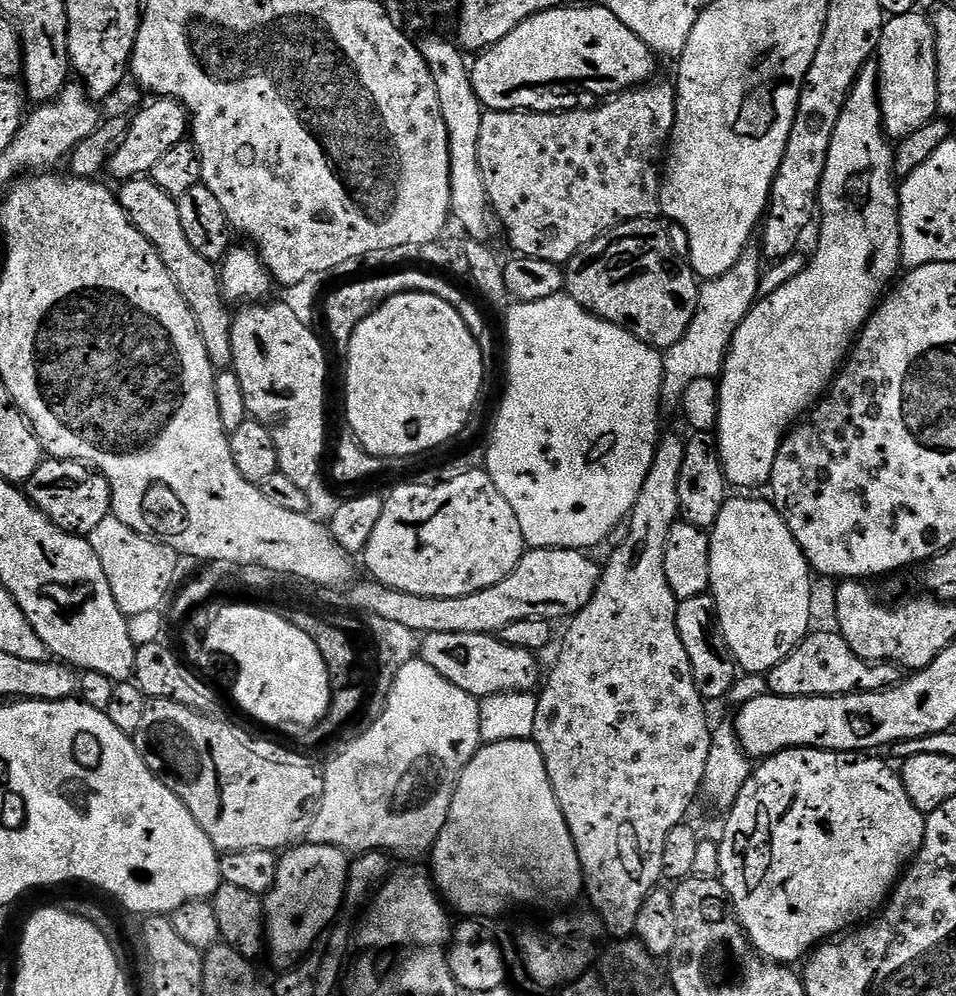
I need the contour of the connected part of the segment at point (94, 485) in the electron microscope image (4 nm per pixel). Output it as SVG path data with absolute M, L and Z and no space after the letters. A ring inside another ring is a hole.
M45 459L26 481L26 495L42 515L73 536L88 538L112 510L112 485L108 479L78 460Z

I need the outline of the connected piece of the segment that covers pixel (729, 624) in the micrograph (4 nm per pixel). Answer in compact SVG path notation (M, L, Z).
M736 494L736 497L725 499L722 510L718 514L718 518L712 523L710 529L710 594L716 599L715 619L718 621L718 630L724 636L724 641L728 644L732 657L735 658L737 665L741 669L744 668L748 672L760 672L766 674L774 666L778 666L778 662L782 662L787 658L797 646L803 642L805 636L809 635L812 624L812 579L814 573L808 567L808 560L804 556L804 551L798 546L798 542L794 538L794 534L790 534L790 530L786 526L786 522L780 516L780 511L776 505L764 500L751 500L751 495Z

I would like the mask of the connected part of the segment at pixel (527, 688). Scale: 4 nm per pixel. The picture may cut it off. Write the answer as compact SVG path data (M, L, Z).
M427 633L421 639L418 656L434 666L442 678L477 698L496 696L500 692L535 693L542 684L537 653L505 644L496 634Z

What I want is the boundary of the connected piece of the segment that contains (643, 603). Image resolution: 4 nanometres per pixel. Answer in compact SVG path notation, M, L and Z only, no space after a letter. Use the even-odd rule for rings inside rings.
M664 434L664 435L661 435L661 438L660 438L660 442L659 442L659 444L657 444L657 446L656 446L656 453L655 453L655 454L654 454L654 462L653 462L653 463L652 463L652 465L651 465L651 466L650 466L650 474L646 474L646 482L642 482L642 494L638 494L638 502L634 502L634 506L633 506L633 507L632 507L632 515L631 515L631 517L630 517L630 519L629 519L629 520L628 520L628 521L627 521L627 524L626 524L626 529L627 529L627 528L628 528L628 533L626 533L626 534L625 534L625 536L624 536L624 541L622 541L622 542L621 542L621 544L620 544L620 545L618 545L618 546L617 546L617 548L616 548L616 549L614 549L614 550L613 550L613 552L612 552L612 557L610 557L610 558L609 558L609 560L608 560L608 565L607 565L607 564L606 564L606 563L605 563L605 564L604 564L604 565L603 565L603 568L602 568L602 571L601 571L601 573L600 573L600 581L599 581L599 582L598 582L598 586L597 586L597 587L596 587L596 589L595 589L595 590L594 590L594 598L590 598L590 602L589 602L589 603L588 603L588 605L587 605L587 606L585 606L585 608L583 608L583 610L582 610L582 611L581 611L581 612L577 612L577 613L576 613L576 615L575 615L575 616L573 616L573 617L571 617L571 619L569 619L569 620L568 620L568 621L567 621L567 624L568 624L568 633L566 633L566 634L565 634L565 636L564 636L564 645L562 645L562 646L561 646L561 648L560 648L560 653L558 653L558 654L557 654L557 656L556 656L556 665L554 665L554 666L553 666L553 668L552 668L552 673L550 673L550 674L549 674L549 676L548 676L548 673L547 673L547 676L546 676L546 679L545 679L545 680L544 680L544 681L543 681L543 684L542 684L542 687L541 687L541 688L540 688L540 689L539 689L539 692L538 692L538 699L537 699L537 702L536 702L536 717L535 717L535 718L534 718L534 730L533 730L533 731L532 731L532 735L533 735L533 737L534 737L534 739L535 739L535 741L536 741L536 745L537 745L537 746L538 746L538 747L540 747L540 753L541 753L541 754L542 754L542 758L543 758L543 759L544 759L544 765L545 765L545 766L546 766L546 770L547 770L547 771L548 771L548 777L549 777L549 778L550 778L550 782L551 782L551 783L552 783L552 785L553 785L553 786L554 786L554 794L555 794L555 795L556 795L556 797L557 797L557 798L558 798L558 802L559 802L559 803L560 803L560 805L561 805L561 806L562 806L562 814L563 814L563 815L564 815L564 817L565 817L565 818L566 818L566 826L567 826L567 827L568 827L568 829L569 829L569 830L570 830L570 834L571 834L571 835L572 835L572 837L573 837L573 838L574 838L574 846L575 846L575 847L576 847L576 853L577 853L577 854L578 854L578 858L579 858L579 859L580 859L580 869L582 869L582 871L584 871L584 888L585 888L585 889L586 889L586 896L587 896L587 892L588 892L588 896L589 896L589 898L590 898L590 899L592 899L592 904L593 904L593 906L594 906L594 907L596 907L596 908L597 908L597 910L598 910L598 911L600 911L600 916L601 916L601 917L600 917L600 916L599 916L599 919L600 919L600 920L601 920L601 921L602 921L602 924L603 924L603 920L602 920L602 919L604 919L604 924L605 924L605 926L606 926L606 927L608 927L608 928L609 928L609 930L610 930L610 931L612 931L612 932L613 932L613 934L614 934L614 935L616 935L616 936L620 936L620 937L616 937L616 938L628 938L628 937L631 937L631 936L632 936L632 935L633 935L633 933L635 933L635 931L636 931L636 916L637 916L637 914L639 914L639 913L640 913L640 911L641 911L641 910L642 910L642 906L643 906L643 905L644 905L644 903L645 903L645 902L646 902L646 898L647 898L647 897L648 897L648 896L649 896L649 895L650 895L650 893L652 893L652 891L653 891L653 890L655 890L655 888L657 888L657 886L658 886L658 885L659 885L659 884L660 884L660 883L661 883L661 880L662 880L662 877L663 877L663 876L664 876L664 867L663 867L663 866L662 866L662 849L663 849L663 848L664 848L664 847L666 847L666 834L670 834L670 830L674 830L674 826L678 826L678 825L679 825L679 824L682 824L682 823L685 823L685 820L686 820L686 817L687 817L687 816L684 816L684 815L686 815L686 814L687 814L687 812L688 812L688 811L690 811L690 810L691 810L691 808L692 808L692 803L694 803L694 802L695 802L695 800L696 800L696 795L697 795L697 798L698 798L698 797L699 797L699 796L700 796L700 795L701 795L701 792L702 792L702 789L703 789L703 780L704 780L704 775L705 775L705 774L706 774L706 762L707 762L707 759L708 759L708 757L709 757L709 755L710 755L710 746L711 746L711 738L712 738L712 732L713 732L713 725L712 725L712 724L711 724L711 723L709 723L709 724L708 724L708 712L707 712L707 710L706 710L706 709L704 709L704 707L706 707L706 701L705 701L705 699L704 699L704 697L702 697L702 696L700 696L700 695L699 695L699 694L698 694L698 686L694 686L694 674L693 674L693 673L692 673L692 667L691 667L691 666L690 666L690 658L689 658L689 657L688 657L688 655L687 655L687 654L686 654L686 646L685 646L685 645L684 645L684 643L683 643L683 642L682 642L682 638L681 638L681 637L680 637L680 631L679 631L679 630L678 630L678 626L677 626L677 625L676 625L676 614L677 614L677 611L678 611L678 601L677 601L677 599L676 599L676 595L674 595L674 594L673 594L673 593L672 593L672 591L671 591L671 590L670 590L670 582L666 582L666 562L665 562L665 561L664 561L664 551L665 551L665 550L666 550L666 542L667 542L667 541L668 541L668 539L669 539L669 538L670 538L670 530L671 530L671 529L672 529L672 528L673 528L673 527L674 527L674 526L675 526L675 524L677 524L677 522L678 522L678 517L679 517L679 516L680 516L680 515L681 515L681 510L680 510L680 499L679 499L679 498L678 498L678 478L679 478L679 477L680 477L680 475L681 475L681 474L682 474L682 458L683 458L683 457L684 457L684 445L685 445L685 443L686 443L686 440L685 440L685 437L684 437L684 436L683 436L683 435L682 435L682 436L681 436L681 437L680 437L680 436L668 436L668 434Z

